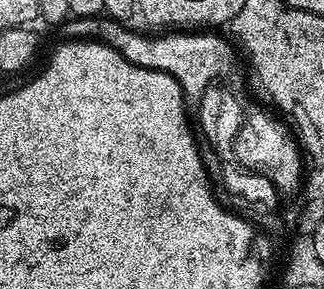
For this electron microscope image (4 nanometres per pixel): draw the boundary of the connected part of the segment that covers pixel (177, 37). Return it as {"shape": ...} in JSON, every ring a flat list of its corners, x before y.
{"shape":[[102,16,67,20,61,23,60,30,63,39,94,39,103,44,113,44,134,66,170,74,182,84,182,93,190,100,198,100,205,89,215,85,220,79,218,77,234,62,234,54,230,51,231,43,217,38,214,35,217,33,214,32,170,32,167,33,170,34,167,38,158,38,162,36,147,36,145,33,123,28,119,23]]}

